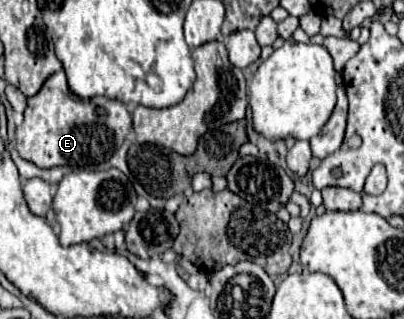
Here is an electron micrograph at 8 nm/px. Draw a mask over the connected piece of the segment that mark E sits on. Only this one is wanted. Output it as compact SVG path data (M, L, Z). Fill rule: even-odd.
M60 70L44 82L44 88L40 88L36 96L28 98L24 122L16 128L16 150L24 160L34 162L38 168L88 168L106 162L122 146L130 128L132 118L122 102L104 96L96 96L94 100L78 98L68 90L64 70Z

